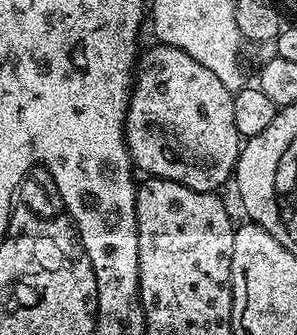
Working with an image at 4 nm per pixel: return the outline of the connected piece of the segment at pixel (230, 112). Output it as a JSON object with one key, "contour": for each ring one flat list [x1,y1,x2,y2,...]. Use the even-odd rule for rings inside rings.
{"contour":[[161,43,155,47,138,60,124,119,124,145,132,155,133,165,148,172,144,174,149,177,178,182,190,190,216,192,233,179,242,147,238,126,234,126,234,94,202,62,194,62,190,54]]}

